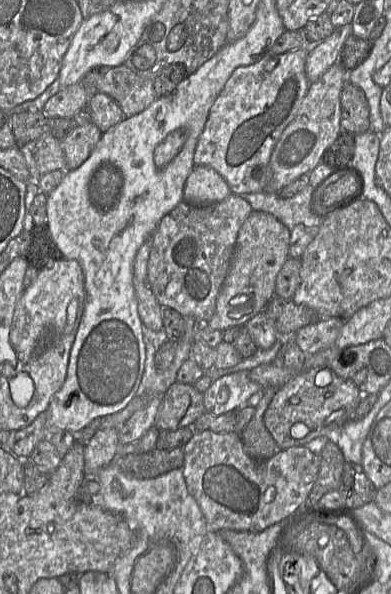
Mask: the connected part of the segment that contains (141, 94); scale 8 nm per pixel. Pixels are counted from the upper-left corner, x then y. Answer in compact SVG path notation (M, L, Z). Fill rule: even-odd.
M124 64L108 68L95 92L104 93L115 100L125 118L141 113L157 99L153 80L135 74Z

